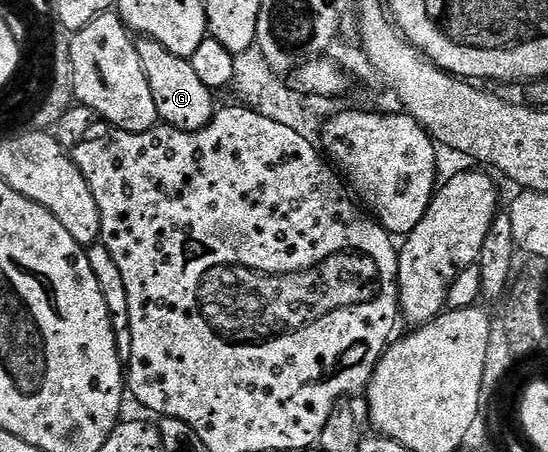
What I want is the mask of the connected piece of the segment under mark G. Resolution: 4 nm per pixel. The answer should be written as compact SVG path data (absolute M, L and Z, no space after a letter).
M147 36L137 37L135 44L138 60L142 60L142 72L146 72L146 80L150 80L150 92L154 96L154 108L158 108L160 122L186 132L198 132L210 125L218 109L217 95L202 84L189 59L174 55L158 40Z

